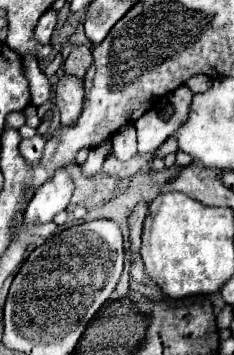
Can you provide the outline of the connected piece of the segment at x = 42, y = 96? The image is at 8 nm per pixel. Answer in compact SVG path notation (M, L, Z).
M24 56L24 74L30 82L30 94L32 94L32 104L38 108L46 104L52 98L52 84L44 76L44 72L38 68L38 60L34 56Z

